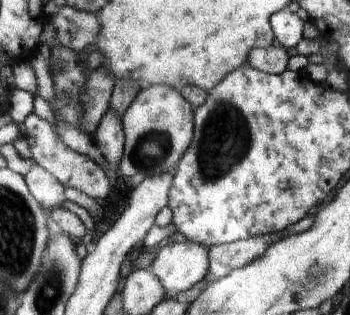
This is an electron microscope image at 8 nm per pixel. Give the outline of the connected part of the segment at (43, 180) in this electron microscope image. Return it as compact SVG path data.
M34 164L24 177L36 201L50 213L54 208L60 208L66 200L65 187L51 173Z

